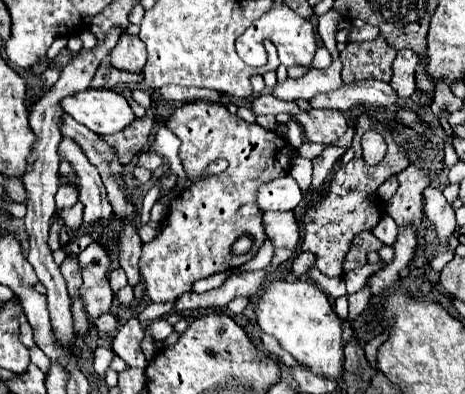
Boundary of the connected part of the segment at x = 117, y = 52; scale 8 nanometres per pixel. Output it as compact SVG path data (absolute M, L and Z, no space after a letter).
M122 33L118 45L110 53L110 63L116 69L136 73L136 71L142 71L144 61L146 61L146 45L140 41L140 37Z

